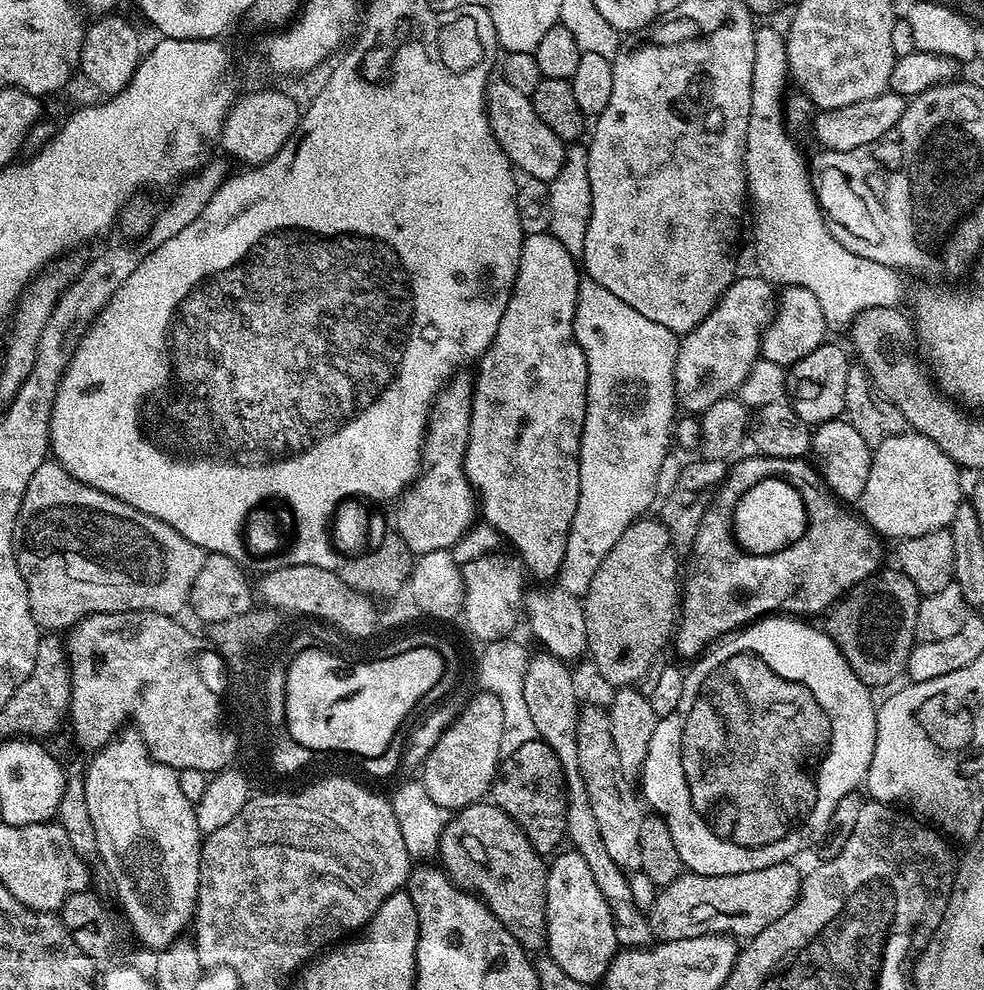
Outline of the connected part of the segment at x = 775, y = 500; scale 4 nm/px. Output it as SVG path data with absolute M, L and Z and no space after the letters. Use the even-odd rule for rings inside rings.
M768 476L762 482L750 486L750 490L746 490L738 502L732 519L732 533L744 551L755 556L769 556L798 542L798 538L804 536L807 525L808 515L802 494L790 486L788 479Z

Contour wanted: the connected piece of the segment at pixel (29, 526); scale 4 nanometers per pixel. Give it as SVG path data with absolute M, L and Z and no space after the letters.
M52 458L34 470L34 478L26 486L14 543L30 598L30 614L34 614L34 622L41 630L52 634L99 612L160 612L175 617L180 614L176 612L185 611L194 578L198 578L206 555L204 549L182 538L174 526L142 514L142 510L134 510L134 506L74 478Z

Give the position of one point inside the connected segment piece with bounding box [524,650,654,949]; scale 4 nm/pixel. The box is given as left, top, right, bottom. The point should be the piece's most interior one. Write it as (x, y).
(550, 693)

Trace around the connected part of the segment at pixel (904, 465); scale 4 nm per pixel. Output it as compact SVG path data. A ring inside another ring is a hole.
M906 430L872 449L866 490L862 490L858 501L859 515L872 531L884 538L889 536L893 542L947 528L954 518L954 510L962 503L960 475L957 464L934 446L930 438Z

